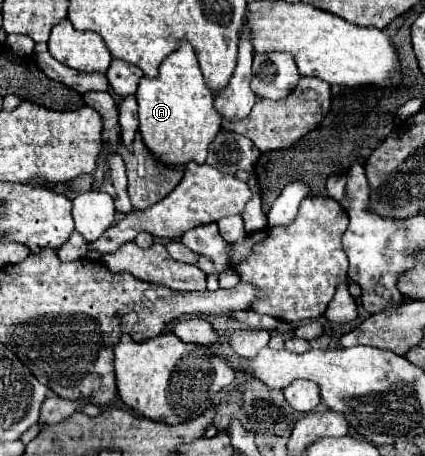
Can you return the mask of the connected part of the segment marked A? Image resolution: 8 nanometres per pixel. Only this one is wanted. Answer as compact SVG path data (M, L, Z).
M182 42L176 52L172 52L162 64L158 78L142 78L138 92L138 118L140 136L158 162L172 168L186 166L188 162L202 164L208 154L210 142L216 138L222 126L222 118L214 108L214 94L204 82L198 68L198 58L190 44Z

